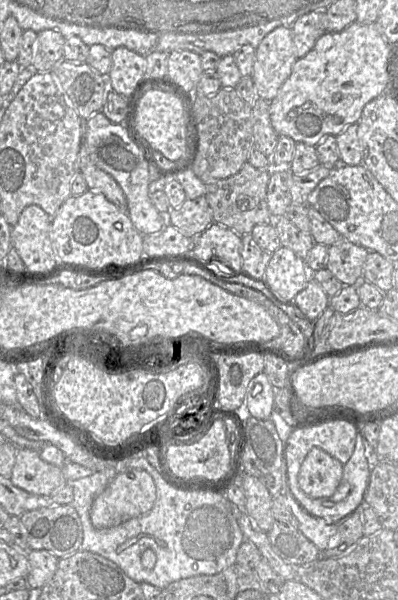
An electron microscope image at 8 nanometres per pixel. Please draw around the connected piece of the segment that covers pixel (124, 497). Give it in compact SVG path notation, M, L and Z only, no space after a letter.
M127 470L114 480L93 501L90 520L95 529L114 527L122 522L149 512L156 501L156 486L152 477L143 470Z

